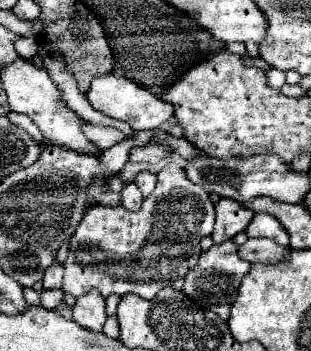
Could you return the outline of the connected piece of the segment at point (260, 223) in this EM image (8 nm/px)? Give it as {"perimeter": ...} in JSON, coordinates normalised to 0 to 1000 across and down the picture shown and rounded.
{"perimeter":[[[820,607],[801,641],[801,675],[859,675],[910,704],[929,704],[929,670],[916,647],[865,607]]]}

